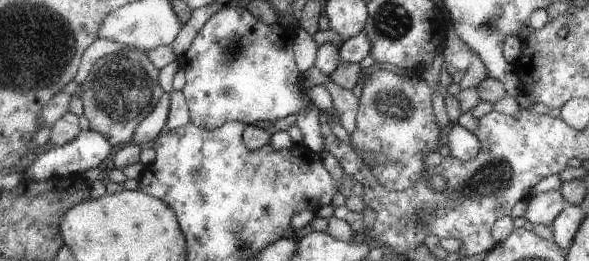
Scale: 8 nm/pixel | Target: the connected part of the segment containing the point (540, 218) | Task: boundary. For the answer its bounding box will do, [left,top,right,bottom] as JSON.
[525,191,568,226]

